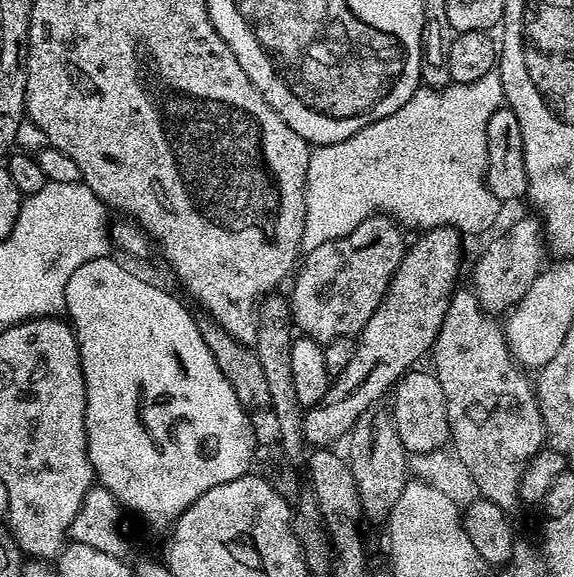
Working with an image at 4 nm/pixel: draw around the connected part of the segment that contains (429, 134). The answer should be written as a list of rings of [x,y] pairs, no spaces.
[[[492,70],[486,76],[480,77],[475,83],[462,84],[451,82],[443,91],[426,91],[420,89],[396,113],[360,129],[352,137],[348,137],[339,143],[324,143],[315,146],[310,153],[308,161],[308,173],[306,174],[306,216],[304,217],[304,233],[302,234],[302,247],[309,249],[316,245],[324,245],[333,239],[344,237],[356,229],[356,225],[363,223],[369,215],[385,213],[391,219],[397,221],[403,228],[418,227],[417,229],[429,229],[431,227],[452,226],[457,227],[459,232],[467,236],[478,235],[486,231],[498,219],[498,207],[500,201],[488,189],[486,184],[486,158],[488,157],[488,145],[486,144],[486,130],[488,119],[496,113],[496,109],[503,106],[504,96],[502,93],[502,79],[497,70]]]

